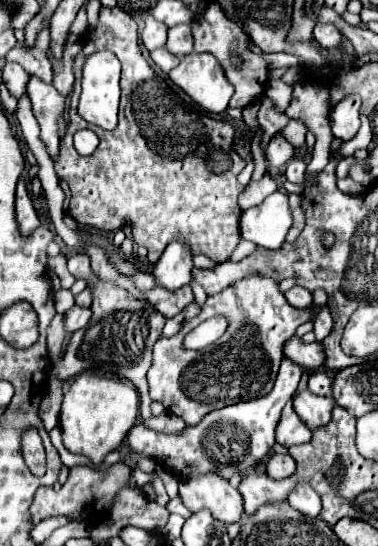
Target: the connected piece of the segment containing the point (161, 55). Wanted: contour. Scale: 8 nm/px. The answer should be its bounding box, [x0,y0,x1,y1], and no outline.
[151,48,179,74]

